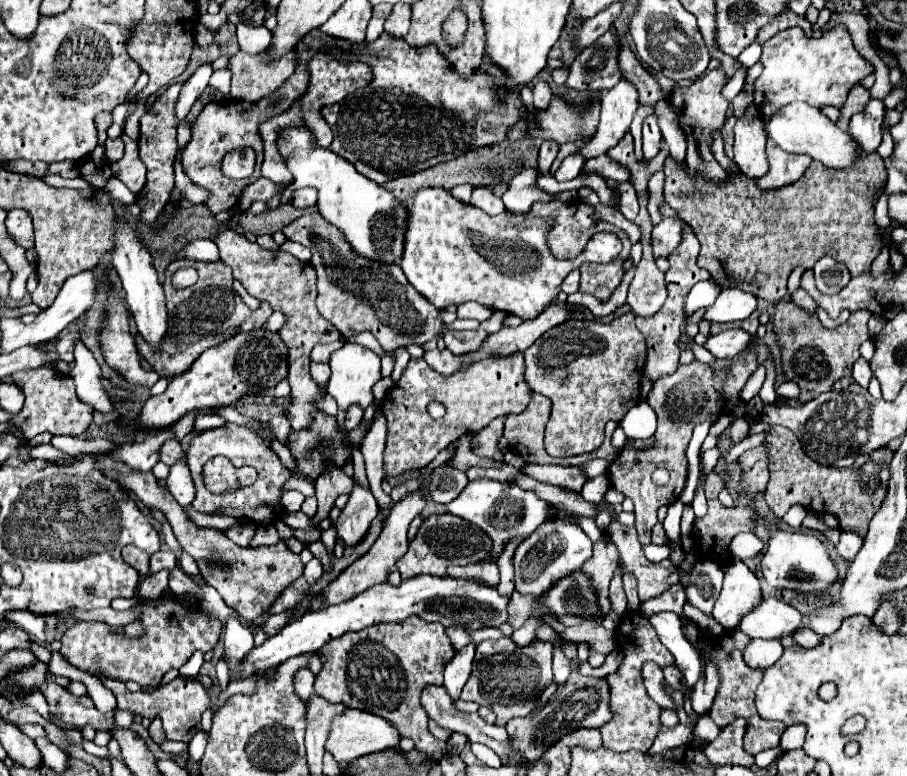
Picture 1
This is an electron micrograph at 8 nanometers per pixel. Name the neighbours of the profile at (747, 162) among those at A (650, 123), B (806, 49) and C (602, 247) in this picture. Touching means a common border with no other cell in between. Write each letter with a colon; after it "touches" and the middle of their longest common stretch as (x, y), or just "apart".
A: apart
B: touches (758, 112)
C: apart

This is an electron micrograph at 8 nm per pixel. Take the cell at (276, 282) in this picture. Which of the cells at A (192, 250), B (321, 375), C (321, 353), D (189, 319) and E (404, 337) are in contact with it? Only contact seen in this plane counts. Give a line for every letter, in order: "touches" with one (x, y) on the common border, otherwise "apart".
A: touches (218, 248)
B: touches (314, 378)
C: touches (318, 343)
D: touches (229, 266)
E: touches (316, 304)

